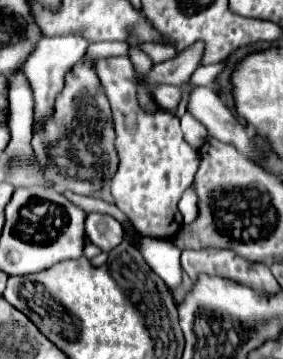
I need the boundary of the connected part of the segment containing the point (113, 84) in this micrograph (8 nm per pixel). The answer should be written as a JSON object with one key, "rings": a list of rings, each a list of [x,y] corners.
{"rings":[[[113,56],[95,60],[95,72],[101,80],[105,96],[111,106],[115,126],[115,148],[119,154],[119,168],[111,178],[111,192],[115,206],[133,222],[133,226],[151,238],[173,238],[183,226],[183,216],[177,208],[181,194],[197,172],[197,152],[183,140],[179,118],[169,112],[147,114],[135,98],[135,70],[127,56]]]}

